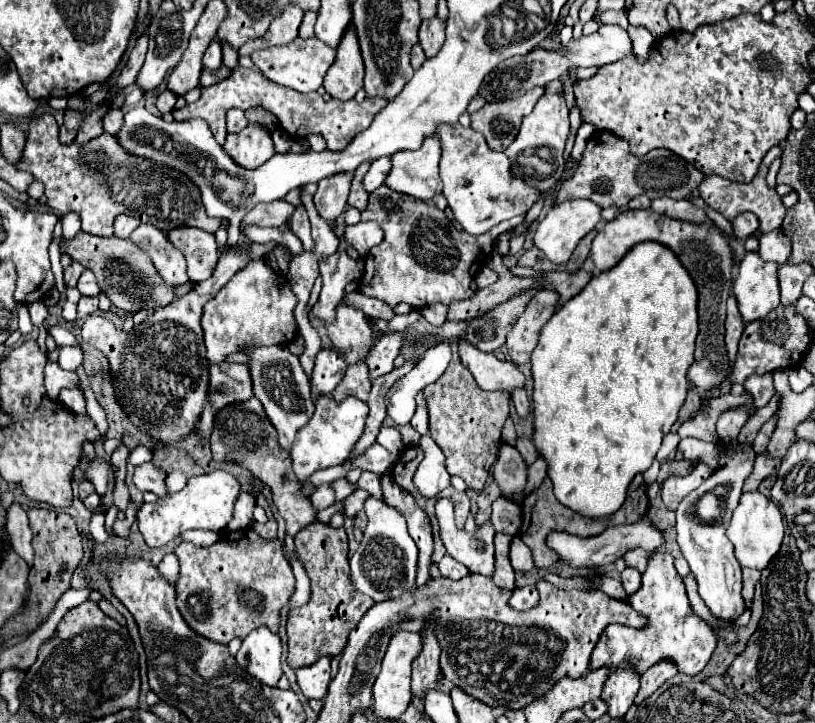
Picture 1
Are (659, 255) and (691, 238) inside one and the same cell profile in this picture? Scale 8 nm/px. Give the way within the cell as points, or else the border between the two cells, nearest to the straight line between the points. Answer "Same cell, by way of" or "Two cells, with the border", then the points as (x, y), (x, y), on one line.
Two cells, with the border (598, 272), (612, 269), (637, 243), (658, 241), (663, 245), (667, 245), (679, 257), (681, 263), (695, 280), (695, 285), (699, 292), (699, 325)

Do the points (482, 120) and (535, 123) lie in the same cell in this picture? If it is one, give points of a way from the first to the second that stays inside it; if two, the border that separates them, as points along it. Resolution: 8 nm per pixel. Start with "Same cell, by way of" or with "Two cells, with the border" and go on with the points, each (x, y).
Two cells, with the border (505, 152), (507, 147), (515, 140), (522, 123), (522, 118), (531, 114), (539, 99), (545, 94), (546, 86)

